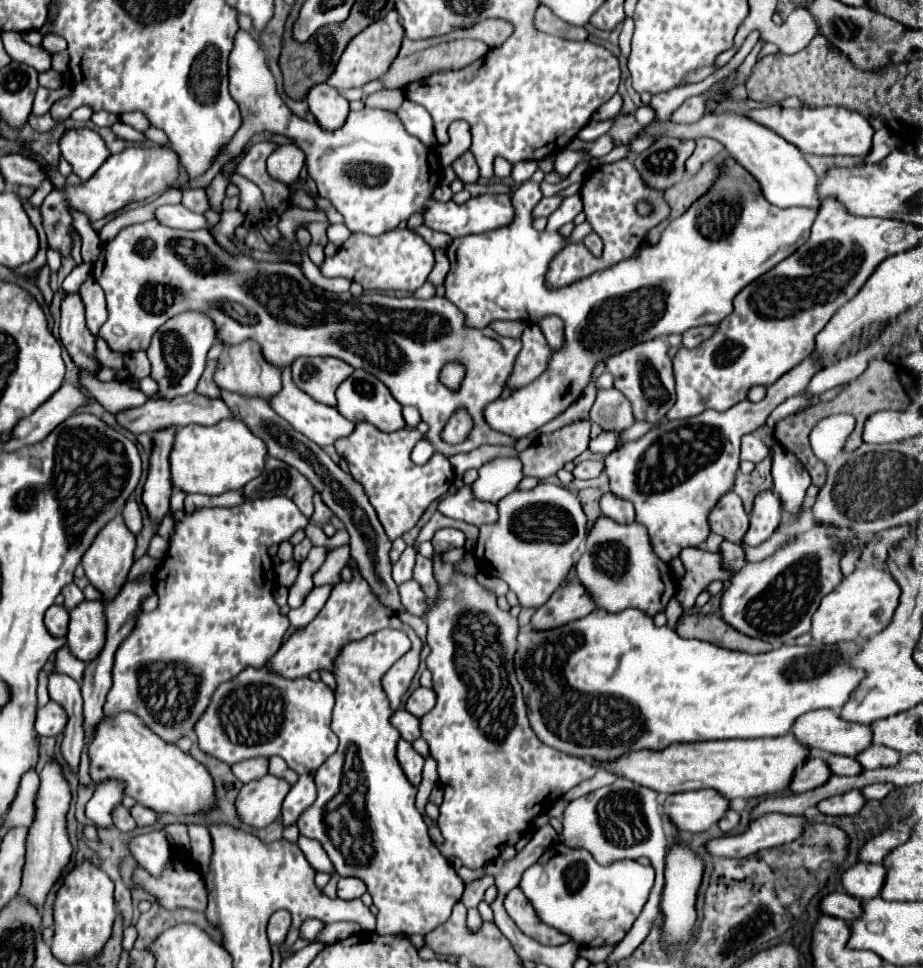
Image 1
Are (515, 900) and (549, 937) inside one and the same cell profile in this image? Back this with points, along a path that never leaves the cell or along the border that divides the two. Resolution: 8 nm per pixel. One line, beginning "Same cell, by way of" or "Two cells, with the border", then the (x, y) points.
Same cell, by way of (530, 923)

